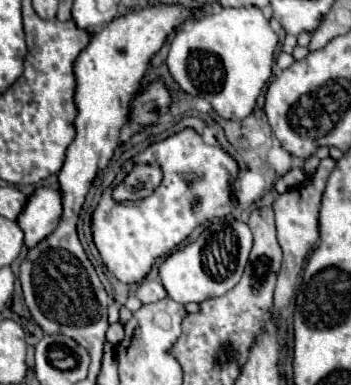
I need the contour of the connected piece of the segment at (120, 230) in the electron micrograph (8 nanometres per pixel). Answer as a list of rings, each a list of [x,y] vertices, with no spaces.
[[[183,129],[155,143],[153,151],[163,171],[157,193],[139,201],[119,203],[111,197],[109,187],[91,217],[93,241],[101,261],[121,283],[139,283],[151,271],[155,259],[169,255],[195,227],[231,211],[231,183],[239,169],[235,159],[219,145],[207,145],[193,129]]]

